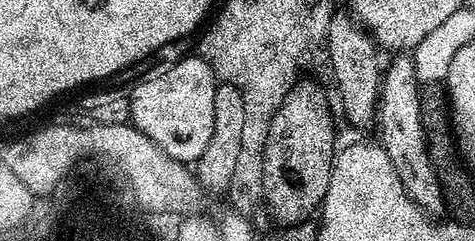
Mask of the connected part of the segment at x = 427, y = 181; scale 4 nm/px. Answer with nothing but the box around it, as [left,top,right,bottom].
[378,54,445,213]

